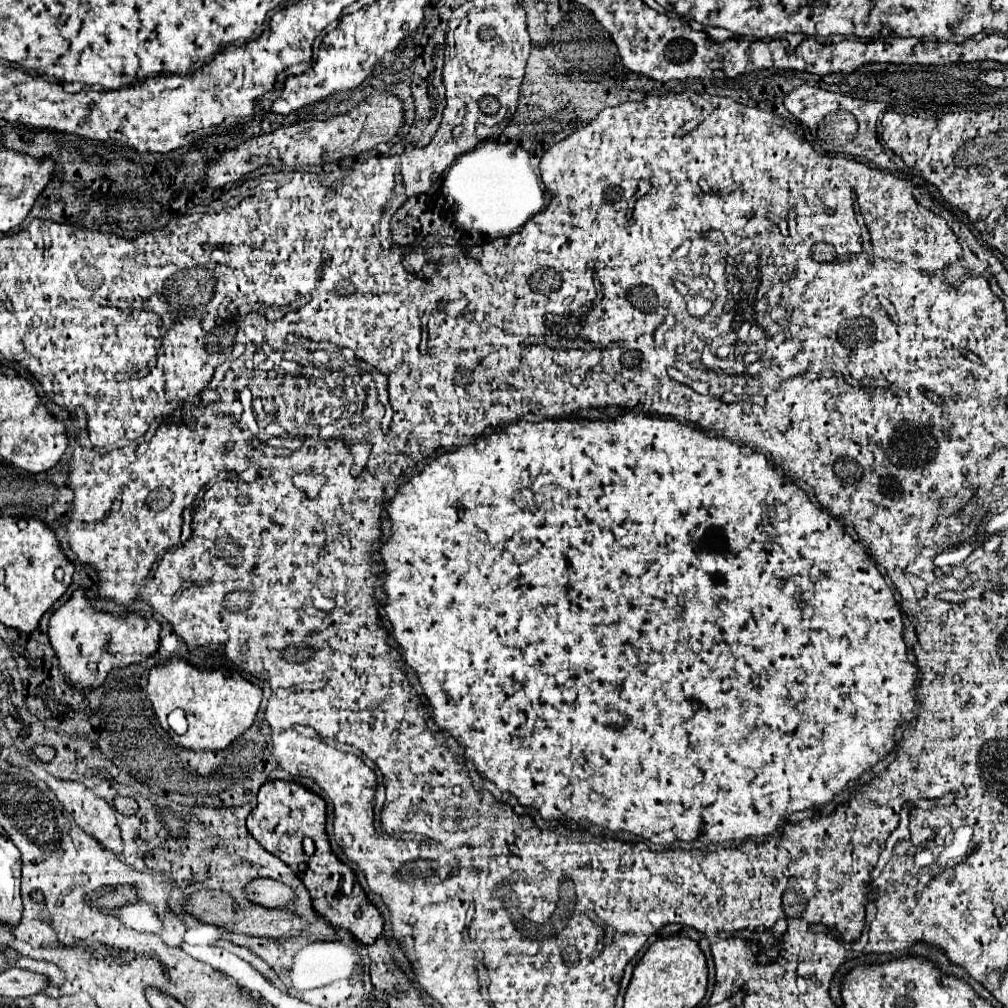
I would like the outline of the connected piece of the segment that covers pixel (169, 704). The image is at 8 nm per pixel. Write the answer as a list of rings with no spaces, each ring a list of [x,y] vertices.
[[[177,655],[169,657],[165,663],[151,667],[147,693],[153,703],[155,715],[159,723],[165,727],[165,731],[169,731],[167,715],[173,709],[181,707],[187,713],[187,721],[189,721],[187,733],[175,735],[173,739],[181,747],[187,747],[193,751],[225,749],[235,737],[239,737],[253,725],[257,709],[261,705],[261,697],[263,697],[261,687],[253,685],[251,681],[241,677],[237,671],[223,673],[221,669],[205,669]]]

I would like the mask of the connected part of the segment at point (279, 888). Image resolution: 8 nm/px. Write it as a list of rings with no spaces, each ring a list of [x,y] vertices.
[[[255,879],[247,885],[245,889],[249,901],[255,901],[257,905],[263,907],[285,907],[295,901],[295,891],[281,883],[281,881],[271,881],[271,879]]]

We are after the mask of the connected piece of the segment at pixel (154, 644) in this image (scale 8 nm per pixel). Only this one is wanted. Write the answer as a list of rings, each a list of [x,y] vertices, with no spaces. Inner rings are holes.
[[[83,587],[73,591],[71,599],[61,605],[49,621],[49,639],[59,657],[63,675],[79,687],[97,687],[113,667],[145,661],[159,647],[159,631],[159,621],[143,619],[139,613],[127,613],[121,617],[93,609]]]

